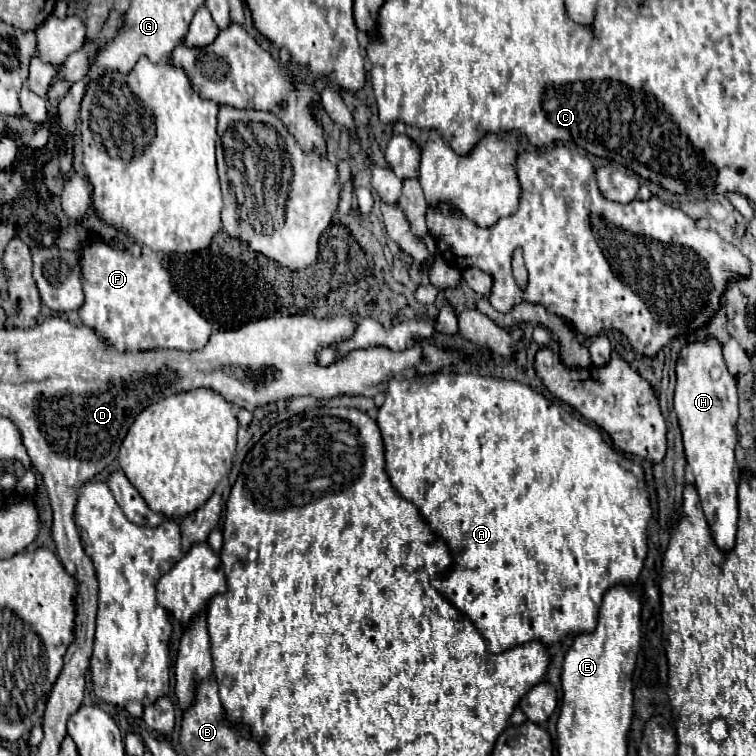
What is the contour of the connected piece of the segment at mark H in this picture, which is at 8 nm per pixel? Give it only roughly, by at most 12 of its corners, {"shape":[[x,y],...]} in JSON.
{"shape":[[681,348],[675,414],[717,548],[737,538],[737,382]]}

